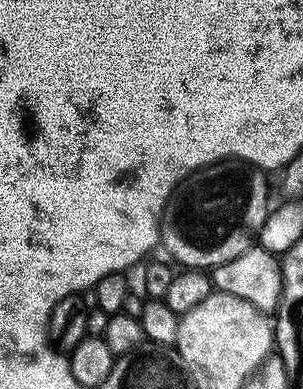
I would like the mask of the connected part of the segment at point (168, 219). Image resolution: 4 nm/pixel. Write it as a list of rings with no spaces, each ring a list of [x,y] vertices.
[[[212,166],[190,176],[179,185],[174,196],[167,201],[167,209],[161,221],[161,244],[173,259],[187,270],[210,270],[225,262],[233,262],[245,250],[249,250],[257,240],[263,225],[267,222],[267,184],[262,175],[252,174],[239,166]]]

